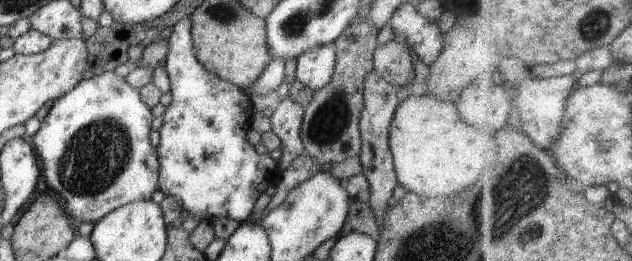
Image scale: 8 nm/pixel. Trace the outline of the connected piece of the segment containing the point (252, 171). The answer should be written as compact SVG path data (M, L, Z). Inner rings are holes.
M190 16L182 17L172 25L172 32L166 39L164 61L172 100L161 115L162 122L158 129L158 189L165 196L177 197L182 209L197 222L227 217L241 223L252 213L255 200L268 185L277 181L277 174L281 173L275 160L271 160L268 155L257 154L245 139L251 110L250 99L242 89L219 79L197 61L190 38Z

